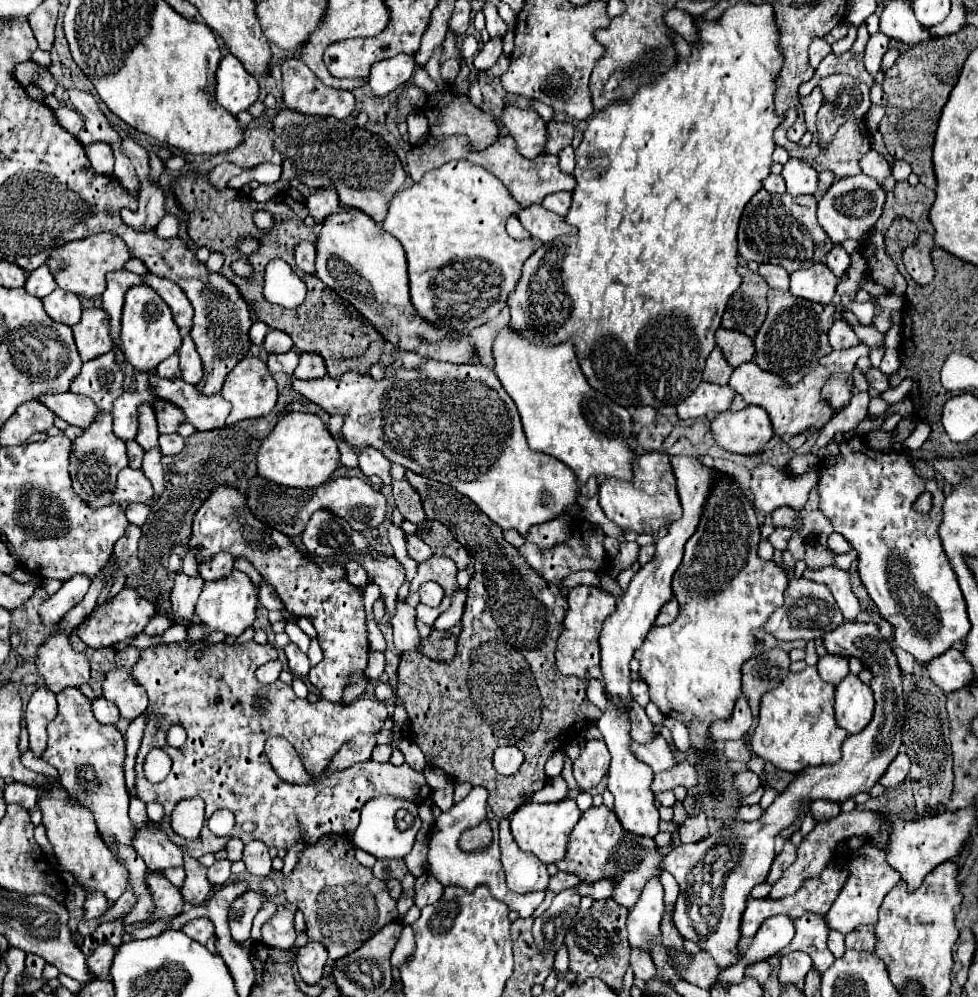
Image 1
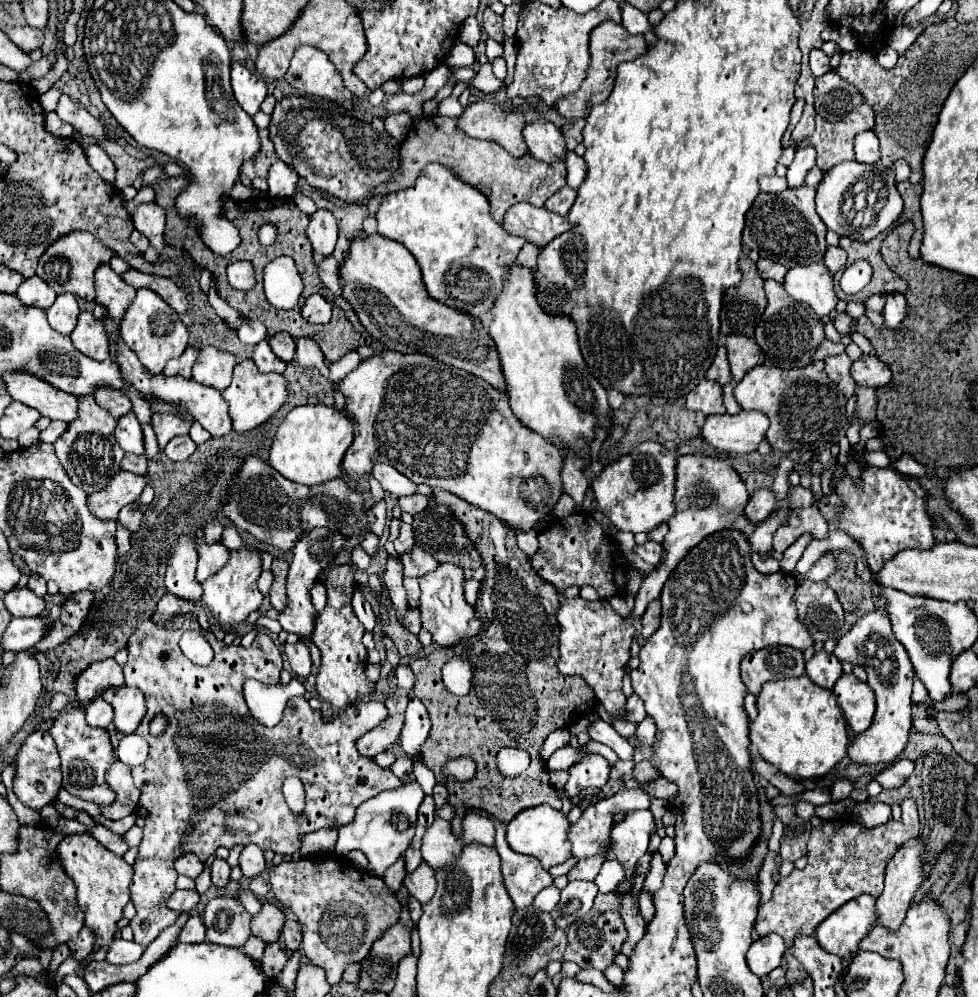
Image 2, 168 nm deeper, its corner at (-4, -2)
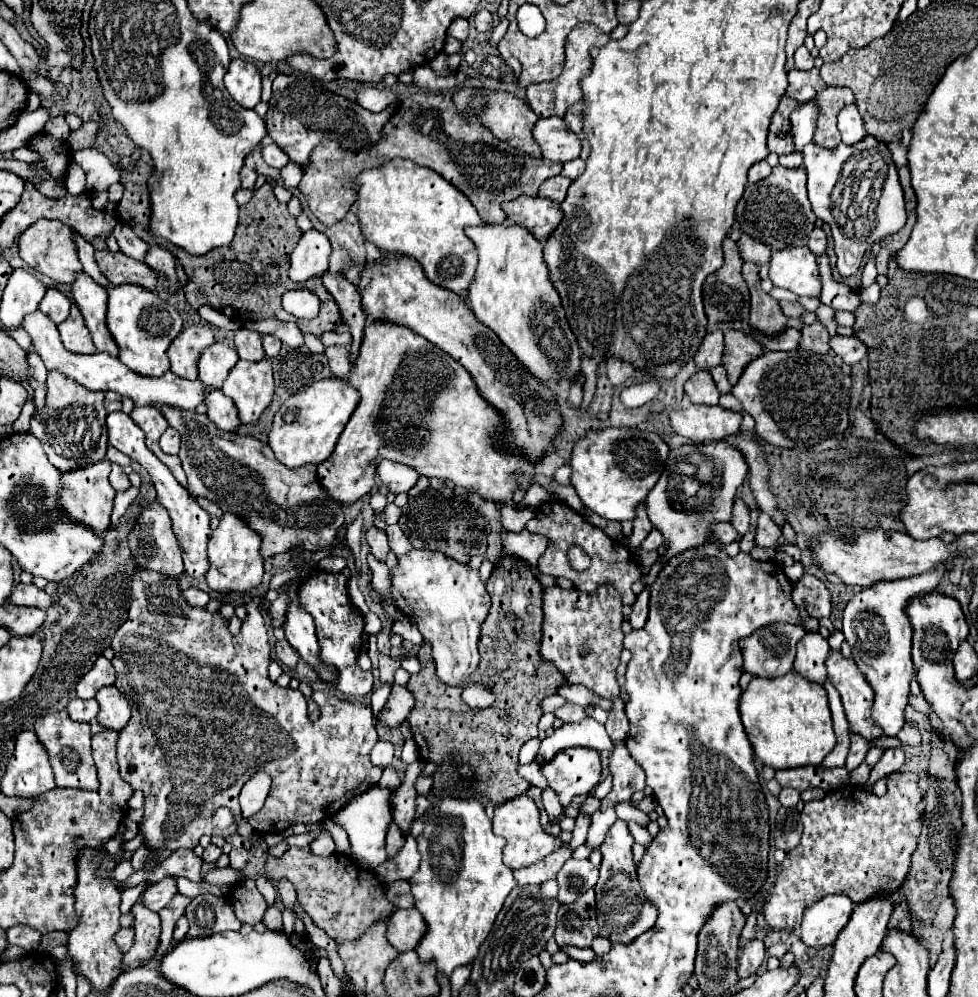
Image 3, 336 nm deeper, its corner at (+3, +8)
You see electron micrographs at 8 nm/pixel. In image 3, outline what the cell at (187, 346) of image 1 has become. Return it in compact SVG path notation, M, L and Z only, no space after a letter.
M213 343L205 353L201 353L199 361L199 379L213 389L221 389L227 373L239 361L237 351L223 343Z

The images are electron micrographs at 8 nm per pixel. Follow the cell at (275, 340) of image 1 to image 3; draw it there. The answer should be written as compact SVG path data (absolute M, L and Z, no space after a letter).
M263 335L263 349L265 349L267 357L275 357L279 353L279 349L281 349L281 341L277 341L277 337Z

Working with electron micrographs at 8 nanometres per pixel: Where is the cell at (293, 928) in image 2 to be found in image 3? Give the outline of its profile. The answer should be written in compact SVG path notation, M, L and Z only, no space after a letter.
M267 907L267 911L265 911L261 923L263 923L267 929L271 929L271 931L281 931L281 929L283 929L281 911L279 911L277 907Z

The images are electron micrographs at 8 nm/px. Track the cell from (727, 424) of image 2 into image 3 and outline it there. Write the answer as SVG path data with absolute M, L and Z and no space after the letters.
M689 405L669 411L669 423L677 435L691 439L691 443L705 443L735 435L741 427L741 415L719 405Z

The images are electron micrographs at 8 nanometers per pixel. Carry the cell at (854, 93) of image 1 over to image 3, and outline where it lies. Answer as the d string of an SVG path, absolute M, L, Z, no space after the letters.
M813 67L811 71L791 69L789 71L789 87L787 87L785 95L801 103L801 101L809 101L809 97L815 97L817 91L821 91L823 87L825 87L825 83L821 81L817 67Z

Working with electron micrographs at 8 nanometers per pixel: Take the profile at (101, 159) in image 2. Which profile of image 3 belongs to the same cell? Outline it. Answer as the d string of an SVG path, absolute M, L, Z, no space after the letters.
M79 149L73 161L85 171L87 191L107 191L119 181L119 169L97 149Z

